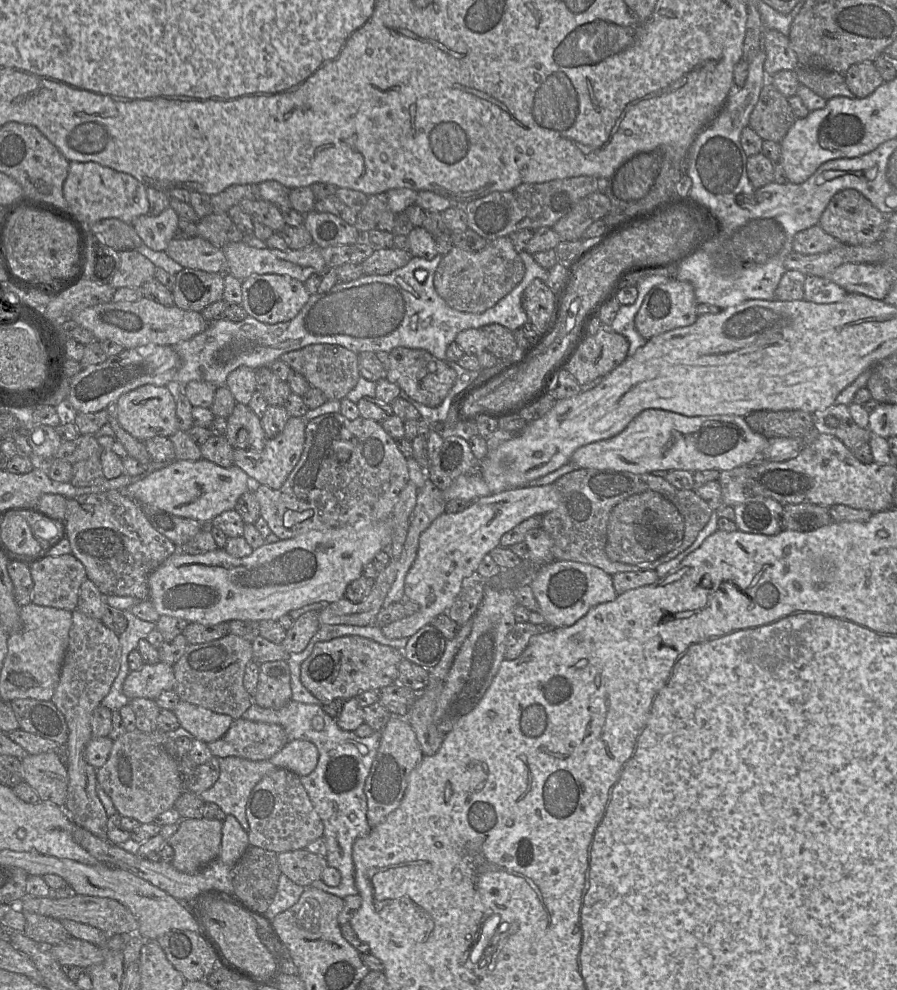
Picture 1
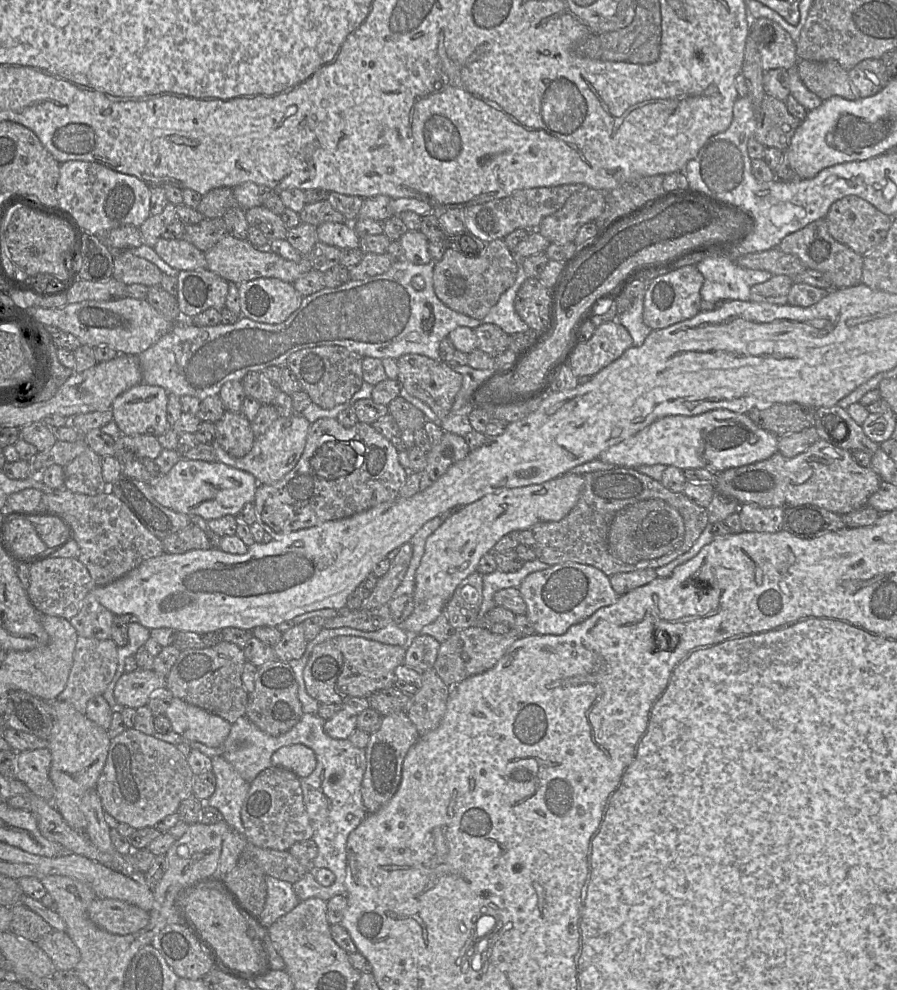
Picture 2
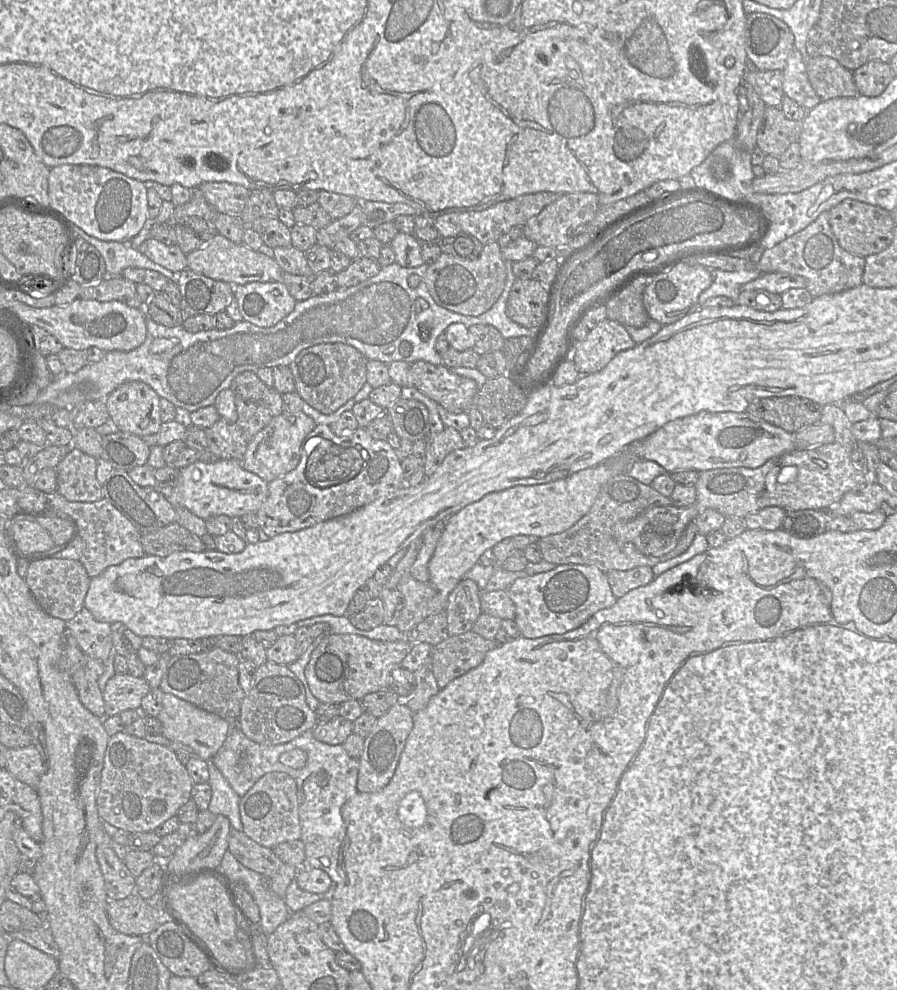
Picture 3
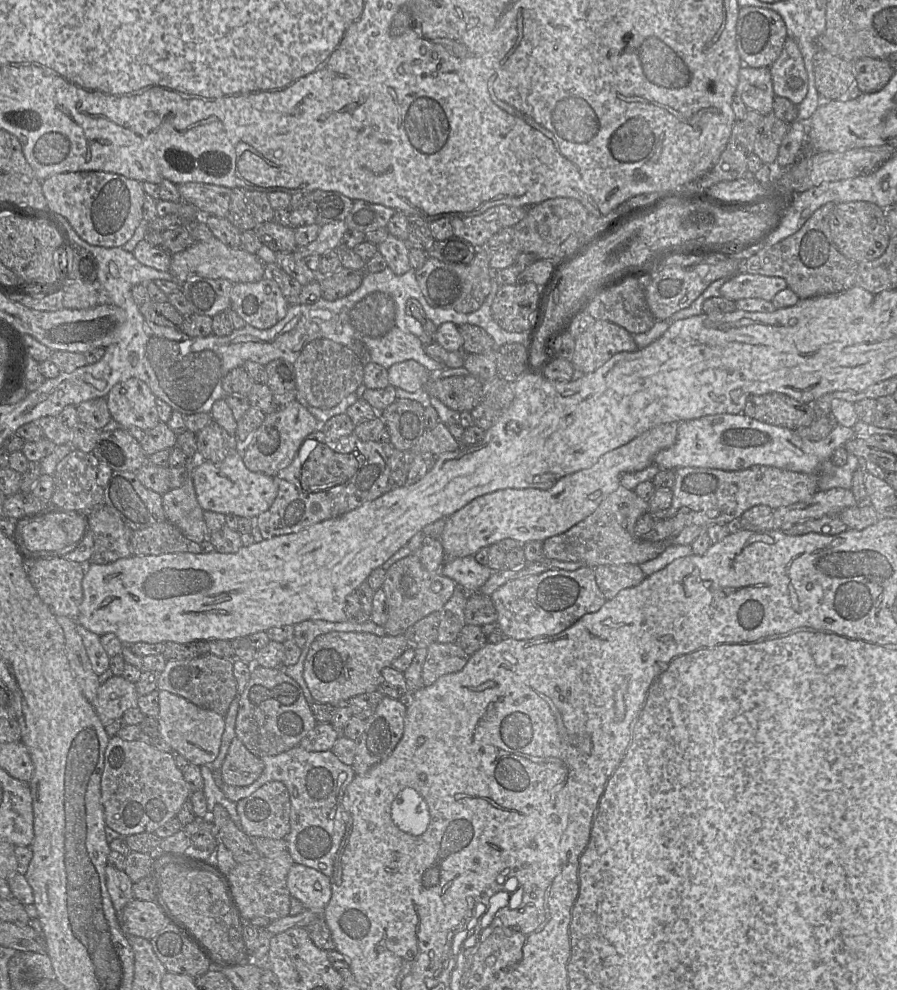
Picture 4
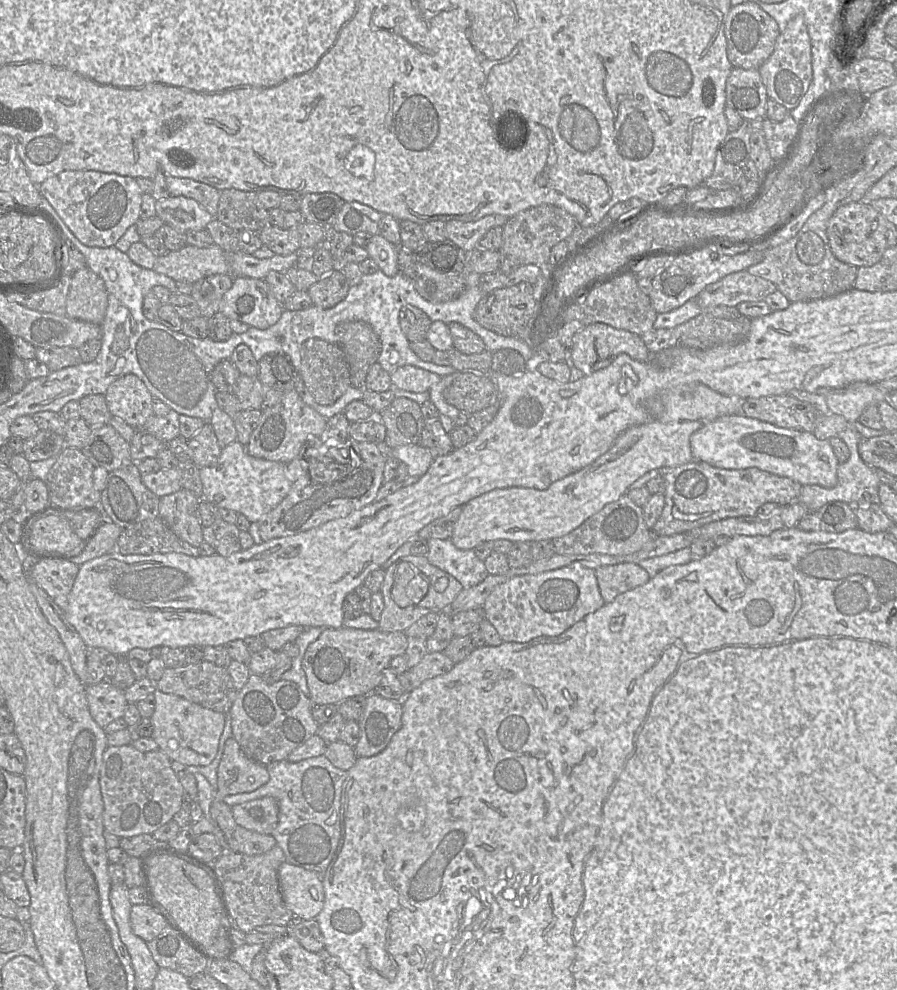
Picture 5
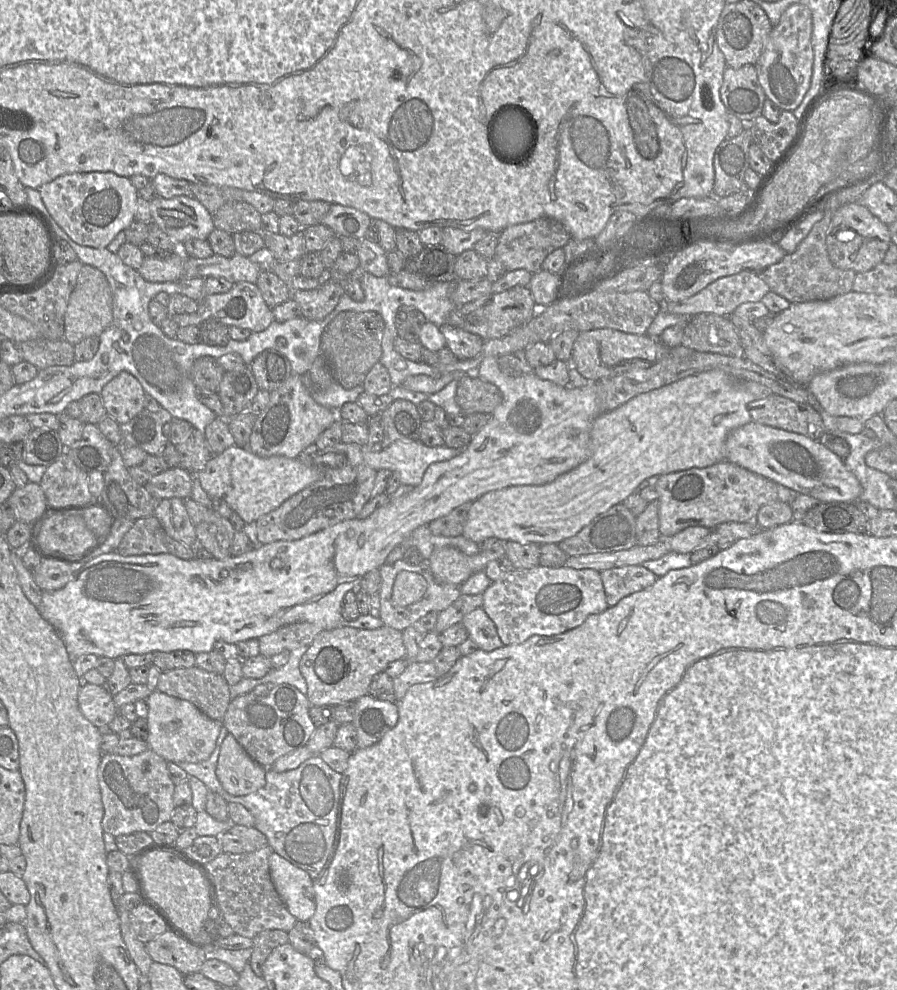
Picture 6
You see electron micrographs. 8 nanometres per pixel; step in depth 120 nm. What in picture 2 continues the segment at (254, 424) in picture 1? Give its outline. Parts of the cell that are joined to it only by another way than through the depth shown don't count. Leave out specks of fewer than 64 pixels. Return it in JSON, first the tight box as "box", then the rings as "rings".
{"box":[215,411,255,458],"rings":[[[225,411],[215,423],[215,439],[230,456],[241,458],[247,455],[254,444],[255,436],[251,422],[241,412]]]}

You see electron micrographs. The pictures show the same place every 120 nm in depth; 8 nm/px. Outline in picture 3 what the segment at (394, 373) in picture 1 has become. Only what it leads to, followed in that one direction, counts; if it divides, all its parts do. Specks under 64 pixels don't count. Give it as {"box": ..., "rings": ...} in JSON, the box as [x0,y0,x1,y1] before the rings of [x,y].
{"box":[409,360,478,414],"rings":[[[419,360],[411,363],[409,381],[412,387],[441,405],[448,412],[459,414],[475,407],[478,386],[473,379],[452,372],[443,364]]]}

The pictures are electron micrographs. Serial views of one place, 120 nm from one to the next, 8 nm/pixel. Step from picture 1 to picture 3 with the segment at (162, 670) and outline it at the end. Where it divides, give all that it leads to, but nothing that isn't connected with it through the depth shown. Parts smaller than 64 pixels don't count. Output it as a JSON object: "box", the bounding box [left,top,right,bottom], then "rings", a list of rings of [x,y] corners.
{"box":[103,673,151,716],"rings":[[[129,673],[112,676],[103,690],[106,716],[119,715],[128,709],[139,709],[143,697],[151,690],[144,677]]]}

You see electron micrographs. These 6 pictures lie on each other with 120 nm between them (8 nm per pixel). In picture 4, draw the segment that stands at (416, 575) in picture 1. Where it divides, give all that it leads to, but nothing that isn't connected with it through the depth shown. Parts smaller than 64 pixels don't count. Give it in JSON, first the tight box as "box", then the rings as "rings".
{"box":[440,422,680,558],"rings":[[[680,422],[657,425],[628,443],[602,455],[590,468],[566,475],[552,488],[500,489],[473,499],[446,518],[440,540],[446,558],[475,555],[481,548],[511,538],[524,545],[530,541],[545,541],[562,534],[590,516],[599,505],[621,485],[621,476],[642,470],[654,463],[655,455],[677,438]]]}

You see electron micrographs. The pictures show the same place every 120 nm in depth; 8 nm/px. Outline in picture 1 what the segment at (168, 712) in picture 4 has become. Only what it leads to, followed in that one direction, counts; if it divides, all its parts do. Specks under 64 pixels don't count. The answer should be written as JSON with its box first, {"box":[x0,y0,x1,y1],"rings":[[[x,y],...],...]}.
{"box":[173,700,234,744],"rings":[[[182,700],[173,712],[182,728],[191,733],[195,739],[206,744],[220,739],[234,721],[229,715],[218,714]]]}

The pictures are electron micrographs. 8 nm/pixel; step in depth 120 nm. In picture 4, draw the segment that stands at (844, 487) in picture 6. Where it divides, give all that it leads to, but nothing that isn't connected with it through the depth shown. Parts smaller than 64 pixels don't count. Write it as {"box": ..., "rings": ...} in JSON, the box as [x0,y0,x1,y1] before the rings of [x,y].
{"box":[654,414,855,473],"rings":[[[715,414],[678,424],[675,443],[659,451],[654,457],[660,469],[675,470],[681,467],[714,468],[737,471],[755,465],[774,466],[801,473],[817,473],[831,461],[834,451],[855,438],[853,427],[835,425],[824,439],[811,441],[799,431],[771,425],[740,414]]]}

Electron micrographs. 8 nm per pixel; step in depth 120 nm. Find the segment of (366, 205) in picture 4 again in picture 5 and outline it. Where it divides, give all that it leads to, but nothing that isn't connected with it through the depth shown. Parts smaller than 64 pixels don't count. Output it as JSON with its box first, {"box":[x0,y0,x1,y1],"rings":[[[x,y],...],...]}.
{"box":[330,202,383,235],"rings":[[[345,202],[336,221],[330,227],[333,232],[345,232],[355,235],[367,232],[371,235],[378,233],[379,222],[383,215],[368,205],[359,202]]]}

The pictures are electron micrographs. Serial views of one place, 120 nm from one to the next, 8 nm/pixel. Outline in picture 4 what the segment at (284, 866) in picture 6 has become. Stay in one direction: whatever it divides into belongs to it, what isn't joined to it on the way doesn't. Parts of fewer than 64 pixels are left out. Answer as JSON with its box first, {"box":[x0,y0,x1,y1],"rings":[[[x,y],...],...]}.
{"box":[287,862,332,913],"rings":[[[294,862],[287,876],[292,897],[301,901],[305,909],[322,913],[332,895],[330,878],[320,871]]]}

